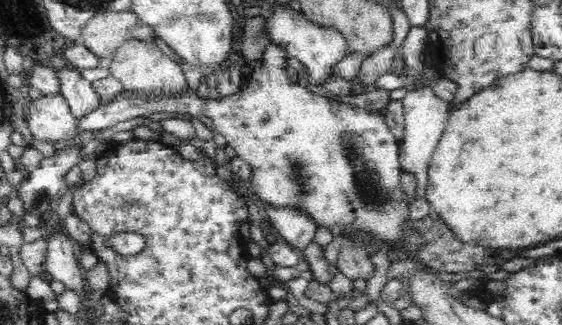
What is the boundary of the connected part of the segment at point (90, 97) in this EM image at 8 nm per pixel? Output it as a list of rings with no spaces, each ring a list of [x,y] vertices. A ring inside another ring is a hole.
[[[67,61],[67,68],[56,69],[60,94],[67,101],[74,119],[82,119],[101,104],[91,82],[84,79],[73,63]]]

